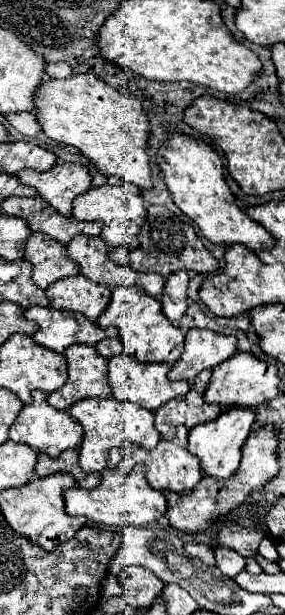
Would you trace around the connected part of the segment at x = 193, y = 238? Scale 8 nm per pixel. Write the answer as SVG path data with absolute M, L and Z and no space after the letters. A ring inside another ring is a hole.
M150 206L148 208L148 218L144 222L144 226L140 228L138 234L138 242L140 248L130 252L130 266L134 270L144 270L144 272L158 272L164 278L182 270L182 262L180 262L180 248L182 246L204 246L200 242L200 238L196 236L192 224L180 220L178 216L174 216L168 208L164 206Z

